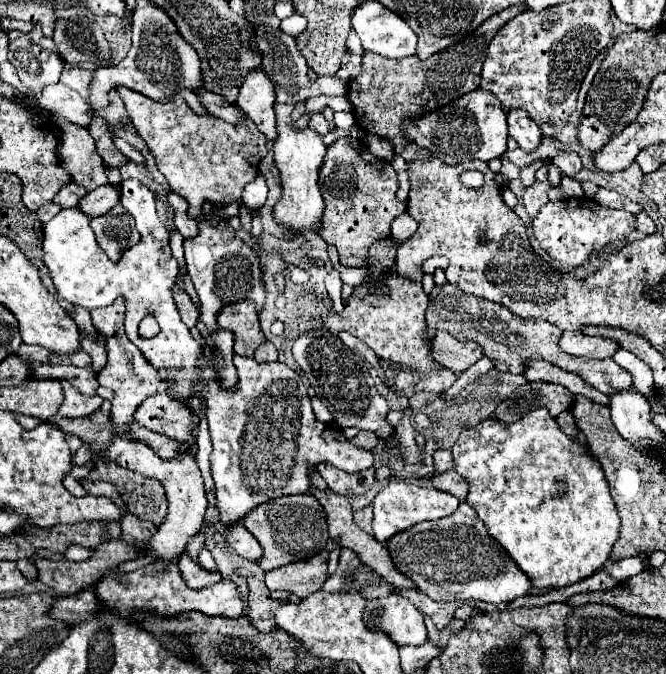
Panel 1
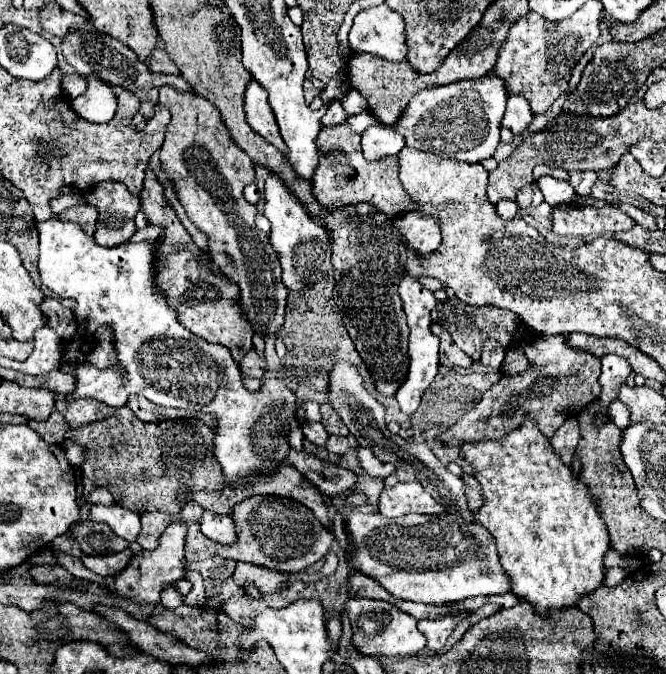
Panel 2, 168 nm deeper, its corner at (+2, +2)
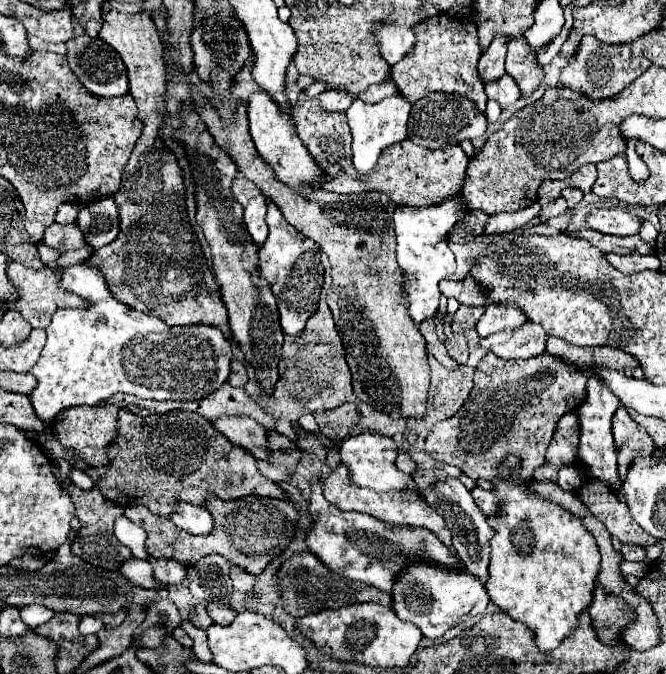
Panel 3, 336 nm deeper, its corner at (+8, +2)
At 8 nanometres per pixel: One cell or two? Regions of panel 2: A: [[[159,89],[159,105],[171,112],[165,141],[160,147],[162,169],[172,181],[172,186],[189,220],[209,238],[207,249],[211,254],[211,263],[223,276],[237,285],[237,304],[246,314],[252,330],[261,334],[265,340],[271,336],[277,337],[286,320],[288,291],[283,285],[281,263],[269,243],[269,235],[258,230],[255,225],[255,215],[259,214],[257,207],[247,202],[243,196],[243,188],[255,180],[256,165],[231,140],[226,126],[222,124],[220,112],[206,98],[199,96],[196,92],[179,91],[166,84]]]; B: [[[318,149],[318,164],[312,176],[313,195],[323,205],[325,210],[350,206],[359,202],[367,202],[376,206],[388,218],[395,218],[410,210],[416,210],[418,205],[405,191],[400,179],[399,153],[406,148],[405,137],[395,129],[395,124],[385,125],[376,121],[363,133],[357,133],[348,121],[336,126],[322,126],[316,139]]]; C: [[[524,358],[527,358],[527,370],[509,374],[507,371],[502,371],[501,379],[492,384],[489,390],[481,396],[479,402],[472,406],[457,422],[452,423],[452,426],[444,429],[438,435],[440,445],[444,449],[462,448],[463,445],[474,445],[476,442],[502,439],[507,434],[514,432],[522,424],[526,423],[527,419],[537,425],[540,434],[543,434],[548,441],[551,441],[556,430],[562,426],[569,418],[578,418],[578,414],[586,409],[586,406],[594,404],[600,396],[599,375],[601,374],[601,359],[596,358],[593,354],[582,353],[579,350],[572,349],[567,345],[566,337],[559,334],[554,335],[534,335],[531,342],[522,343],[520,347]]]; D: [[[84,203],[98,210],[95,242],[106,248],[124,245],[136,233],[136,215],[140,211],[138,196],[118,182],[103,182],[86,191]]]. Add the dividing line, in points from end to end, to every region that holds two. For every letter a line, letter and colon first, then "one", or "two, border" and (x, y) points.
A: one
B: two, border (361, 134), (361, 153), (367, 160), (374, 161), (380, 160), (385, 156), (397, 156)
C: one
D: one

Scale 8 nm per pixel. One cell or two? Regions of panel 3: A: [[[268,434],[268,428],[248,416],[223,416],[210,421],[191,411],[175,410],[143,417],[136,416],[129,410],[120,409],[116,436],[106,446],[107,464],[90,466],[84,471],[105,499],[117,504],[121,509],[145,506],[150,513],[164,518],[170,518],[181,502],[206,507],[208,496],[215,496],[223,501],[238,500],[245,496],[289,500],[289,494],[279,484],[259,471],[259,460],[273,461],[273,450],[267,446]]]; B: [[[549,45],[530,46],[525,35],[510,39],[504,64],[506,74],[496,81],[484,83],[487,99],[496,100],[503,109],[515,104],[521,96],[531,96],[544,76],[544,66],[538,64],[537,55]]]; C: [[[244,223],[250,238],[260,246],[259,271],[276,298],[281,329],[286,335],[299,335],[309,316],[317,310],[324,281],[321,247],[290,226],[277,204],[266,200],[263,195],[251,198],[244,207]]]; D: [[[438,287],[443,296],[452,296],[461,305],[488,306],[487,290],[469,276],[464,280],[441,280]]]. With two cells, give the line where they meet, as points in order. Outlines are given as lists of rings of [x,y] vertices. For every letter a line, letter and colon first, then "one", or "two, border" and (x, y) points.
A: two, border (212, 421), (212, 424), (232, 443), (248, 449), (258, 460)
B: two, border (506, 72), (515, 82), (522, 95)
C: two, border (266, 200), (265, 222), (267, 234), (260, 247)
D: one

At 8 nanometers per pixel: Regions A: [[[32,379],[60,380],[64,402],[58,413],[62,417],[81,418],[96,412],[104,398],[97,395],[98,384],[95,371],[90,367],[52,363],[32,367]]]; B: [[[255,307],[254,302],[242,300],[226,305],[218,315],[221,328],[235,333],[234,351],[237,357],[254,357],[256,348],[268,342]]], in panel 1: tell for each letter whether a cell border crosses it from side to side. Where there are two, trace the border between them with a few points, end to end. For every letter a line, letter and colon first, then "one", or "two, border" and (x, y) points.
A: two, border (60, 381), (63, 378), (68, 379), (82, 393), (96, 395)
B: one

